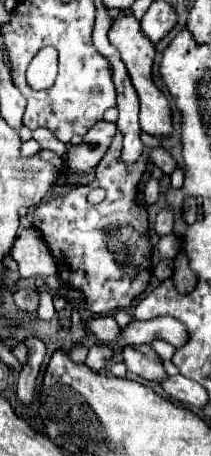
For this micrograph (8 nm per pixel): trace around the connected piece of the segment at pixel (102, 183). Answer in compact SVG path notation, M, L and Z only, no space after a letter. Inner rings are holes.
M115 135L105 159L97 165L97 175L90 186L73 188L59 194L57 199L49 199L35 209L33 225L41 229L45 243L49 245L61 281L67 283L67 289L77 289L85 293L87 309L95 315L113 313L115 309L129 307L131 301L145 289L149 281L149 271L145 257L151 255L151 245L147 239L147 215L145 209L135 203L135 193L139 179L149 161L147 151L133 165L123 165L121 161L121 135ZM92 187L105 189L105 199L97 205L91 205L87 196ZM123 231L133 231L133 245L125 241L119 243L117 237ZM133 257L141 259L139 265L133 265Z

